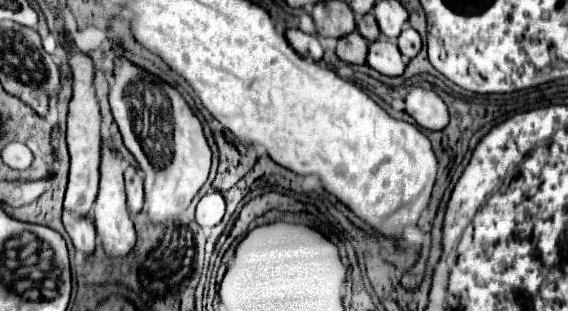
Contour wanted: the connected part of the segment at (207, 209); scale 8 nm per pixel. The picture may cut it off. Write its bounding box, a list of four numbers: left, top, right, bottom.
[197,193,225,229]

